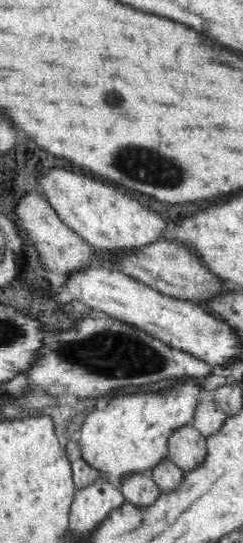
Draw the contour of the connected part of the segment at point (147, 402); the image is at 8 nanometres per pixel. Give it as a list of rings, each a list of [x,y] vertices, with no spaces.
[[[192,381],[179,382],[176,386],[162,392],[136,393],[112,396],[105,409],[93,410],[84,420],[78,439],[81,456],[87,464],[101,470],[99,477],[108,477],[113,481],[121,481],[130,473],[151,472],[167,453],[167,439],[178,428],[189,424],[195,417],[195,407],[200,402],[201,387]]]

